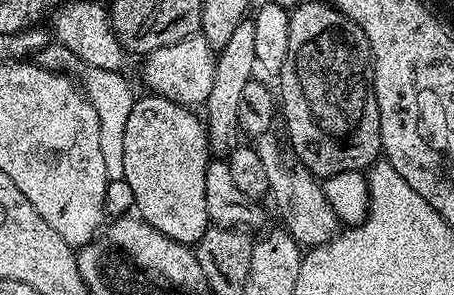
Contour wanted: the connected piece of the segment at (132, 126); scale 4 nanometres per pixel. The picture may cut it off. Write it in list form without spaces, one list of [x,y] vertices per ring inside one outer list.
[[[161,95],[138,97],[132,106],[123,132],[123,166],[125,177],[135,195],[138,217],[163,232],[169,239],[185,245],[196,245],[211,226],[207,212],[206,170],[211,161],[208,129],[186,105]]]

